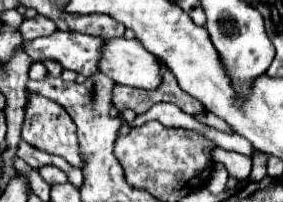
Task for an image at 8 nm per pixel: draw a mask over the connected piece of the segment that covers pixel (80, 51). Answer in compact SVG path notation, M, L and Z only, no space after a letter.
M57 30L51 36L25 42L25 52L35 62L41 62L43 58L53 58L63 68L89 78L91 74L99 72L101 46L103 40L99 36Z

